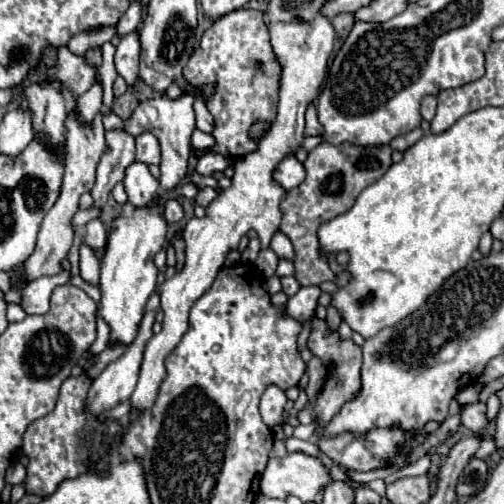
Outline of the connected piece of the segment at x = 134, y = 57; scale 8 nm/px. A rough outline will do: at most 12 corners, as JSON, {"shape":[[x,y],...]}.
{"shape":[[139,34],[121,38],[115,52],[117,74],[137,84]]}

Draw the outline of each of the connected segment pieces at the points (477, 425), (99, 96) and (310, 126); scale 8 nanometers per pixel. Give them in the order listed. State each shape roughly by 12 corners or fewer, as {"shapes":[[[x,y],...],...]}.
{"shapes":[[[481,402],[461,410],[461,424],[473,434],[485,434],[487,408]],[[93,84],[75,100],[77,112],[91,122],[103,108],[101,84]],[[313,104],[305,110],[305,136],[321,136]]]}

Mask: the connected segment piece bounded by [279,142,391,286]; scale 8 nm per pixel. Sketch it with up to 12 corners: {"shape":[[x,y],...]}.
{"shape":[[321,142],[287,190],[301,286],[335,282],[317,228],[391,166],[389,146]]}

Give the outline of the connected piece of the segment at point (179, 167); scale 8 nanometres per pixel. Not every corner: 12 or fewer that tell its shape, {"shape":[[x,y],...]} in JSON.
{"shape":[[193,94],[141,102],[129,120],[103,112],[105,130],[151,132],[165,190],[187,174]]}

